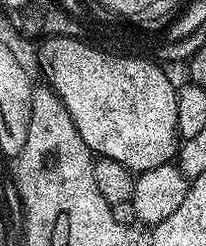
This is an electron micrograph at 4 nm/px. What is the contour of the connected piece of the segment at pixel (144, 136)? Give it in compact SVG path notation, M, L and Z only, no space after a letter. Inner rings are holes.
M48 37L41 44L42 50L39 51L38 57L50 76L49 84L60 95L64 107L68 107L68 115L72 115L72 123L76 123L80 139L88 143L95 155L116 159L116 163L124 163L124 167L138 173L175 160L180 144L176 123L178 97L175 82L170 82L163 66L151 68L150 64L145 65L143 62L114 60L100 53L93 53L89 48L83 48L76 37Z

